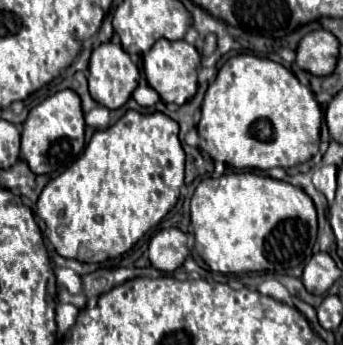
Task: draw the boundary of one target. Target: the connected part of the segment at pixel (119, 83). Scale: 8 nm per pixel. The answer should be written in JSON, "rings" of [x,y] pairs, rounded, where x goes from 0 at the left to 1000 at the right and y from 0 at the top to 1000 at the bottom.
{"rings":[[[300,125],[265,154],[259,177],[259,270],[318,310],[347,316],[370,299],[405,241],[405,200],[347,125]]]}

